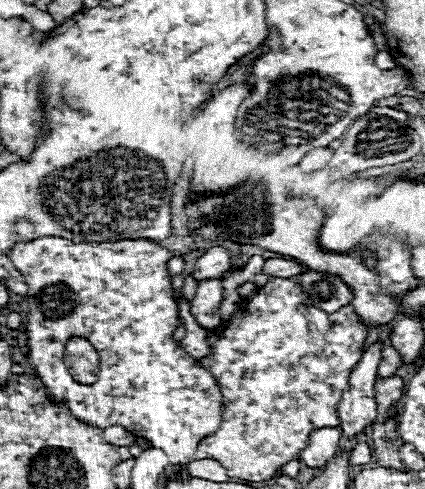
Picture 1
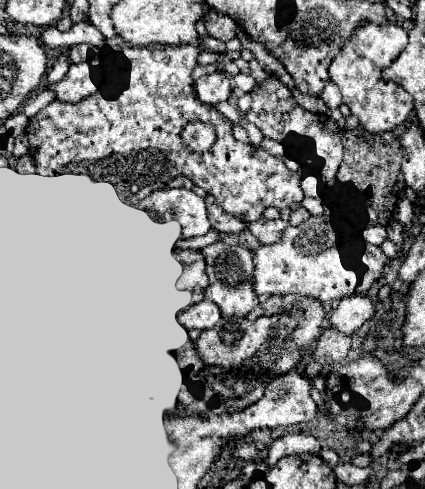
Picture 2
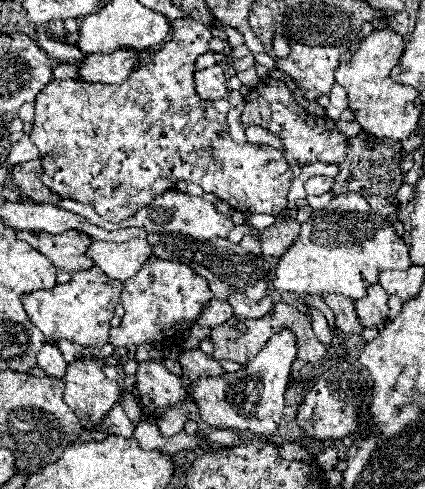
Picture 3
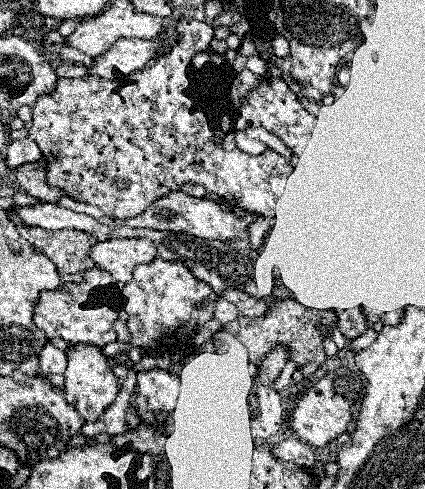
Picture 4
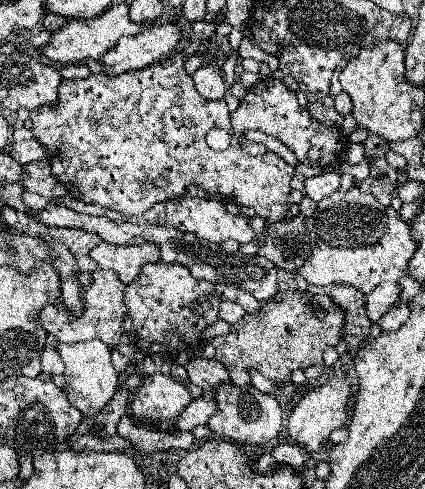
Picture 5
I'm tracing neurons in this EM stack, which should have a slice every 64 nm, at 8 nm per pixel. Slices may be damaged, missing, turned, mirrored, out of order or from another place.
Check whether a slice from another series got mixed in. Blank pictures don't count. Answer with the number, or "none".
1

